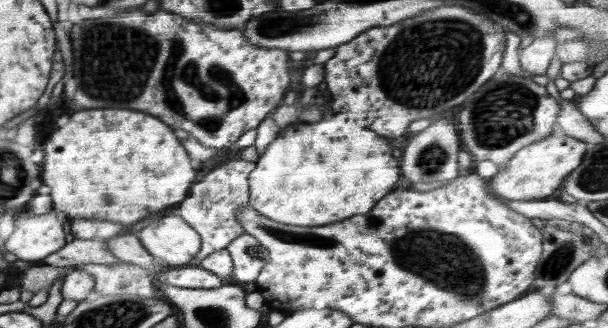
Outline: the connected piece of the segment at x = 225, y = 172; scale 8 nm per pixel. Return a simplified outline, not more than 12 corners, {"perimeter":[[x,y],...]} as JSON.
{"perimeter":[[233,159],[195,181],[177,215],[197,231],[199,253],[244,234],[254,162]]}

